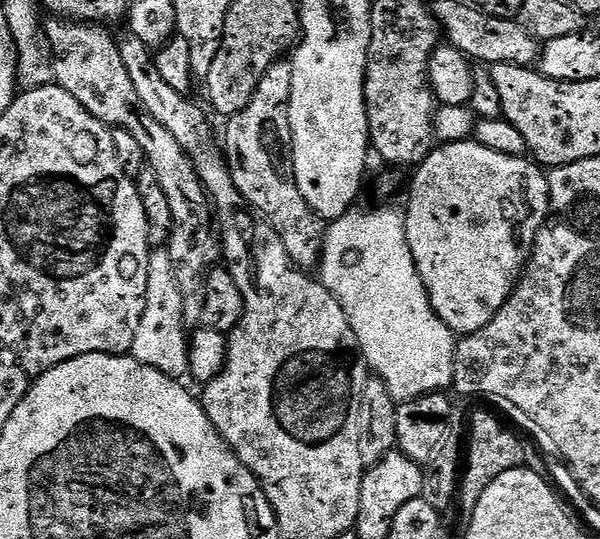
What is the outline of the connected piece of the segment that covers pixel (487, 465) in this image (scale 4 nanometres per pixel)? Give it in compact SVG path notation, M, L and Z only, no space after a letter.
M472 410L470 412L469 434L465 439L465 466L461 471L457 496L457 507L464 511L464 516L472 515L477 509L477 501L481 501L481 493L485 493L485 489L489 489L489 485L493 485L493 481L497 481L497 477L501 477L501 473L521 469L527 467L528 464L535 469L544 466L544 456L535 453L531 459L532 444L522 434L516 433L510 426L508 427L497 416L490 415L487 411Z

